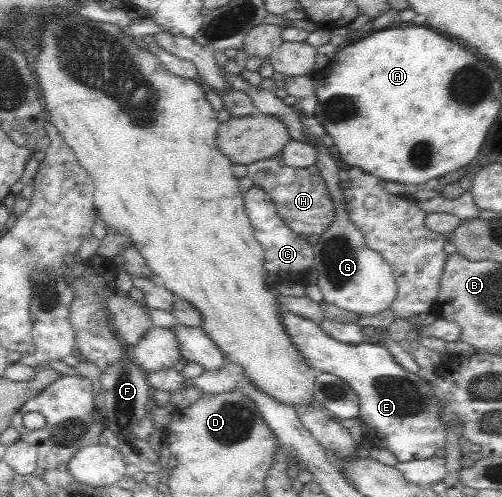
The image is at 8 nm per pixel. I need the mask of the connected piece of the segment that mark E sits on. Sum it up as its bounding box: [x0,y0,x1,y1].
[281,312,464,464]

